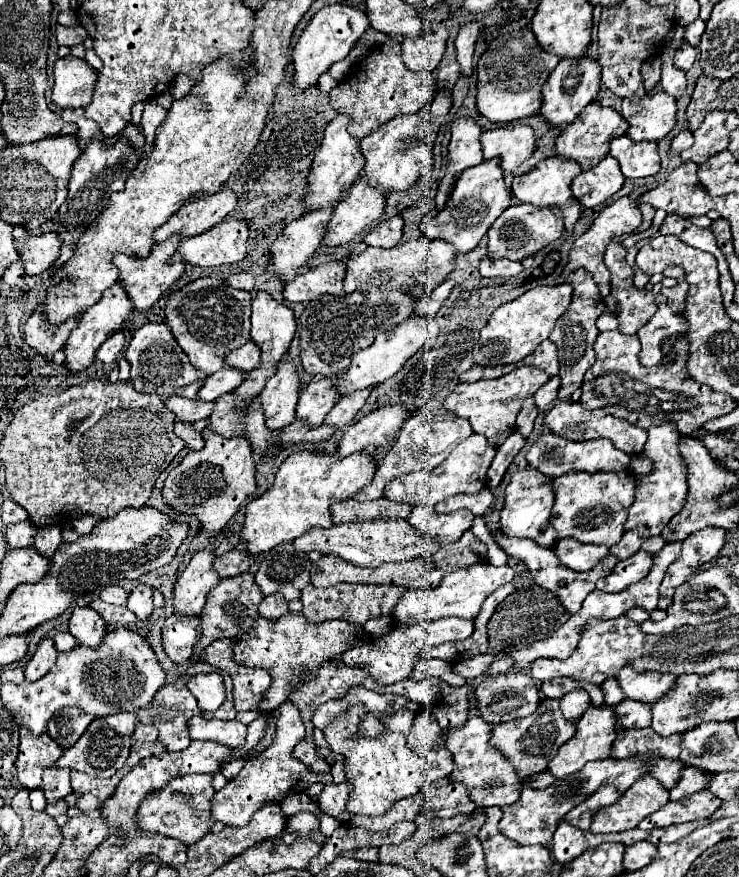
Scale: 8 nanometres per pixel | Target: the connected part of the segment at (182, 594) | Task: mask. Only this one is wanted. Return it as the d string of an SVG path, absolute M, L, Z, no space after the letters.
M211 550L195 552L187 568L179 574L175 582L175 592L173 592L177 614L181 616L201 614L209 590L215 588L221 580L217 570L213 568L213 560L215 560L215 554Z

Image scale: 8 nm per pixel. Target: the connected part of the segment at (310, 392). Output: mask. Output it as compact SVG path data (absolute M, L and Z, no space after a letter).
M325 376L313 380L303 390L297 404L297 418L307 420L311 426L319 426L325 420L325 416L341 398L337 396L337 392L333 392L333 380L337 380L337 376Z

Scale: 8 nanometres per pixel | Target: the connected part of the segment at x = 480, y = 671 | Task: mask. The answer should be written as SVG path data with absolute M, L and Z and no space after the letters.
M477 654L469 660L459 660L453 664L453 672L457 672L459 676L463 676L467 680L483 676L489 672L489 664L493 664L493 656L495 654Z

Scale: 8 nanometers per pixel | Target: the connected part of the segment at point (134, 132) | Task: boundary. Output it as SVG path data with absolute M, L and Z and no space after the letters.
M127 124L127 126L125 126L125 130L123 130L119 136L115 136L115 138L103 138L103 140L105 140L107 144L113 144L113 142L115 142L115 140L119 140L121 136L125 136L125 138L127 138L127 140L137 148L137 150L139 150L139 148L143 148L145 138L143 138L141 130L139 130L139 128L135 128L133 124Z

